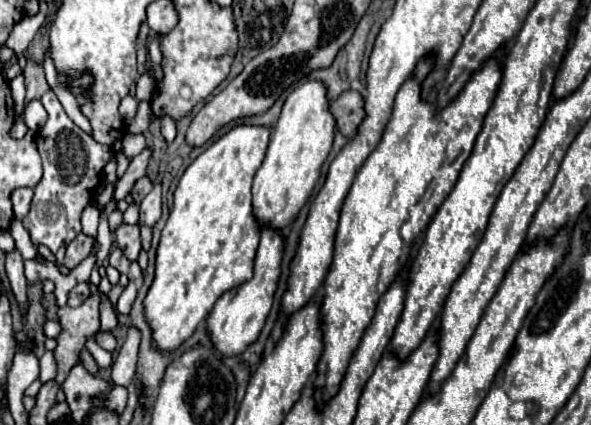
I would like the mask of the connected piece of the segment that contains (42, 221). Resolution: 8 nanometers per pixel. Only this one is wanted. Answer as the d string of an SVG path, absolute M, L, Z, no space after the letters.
M47 91L41 97L43 107L47 107L49 119L45 127L39 131L37 149L43 159L43 179L35 187L35 197L31 203L31 211L23 219L23 227L29 231L33 245L45 245L51 253L75 239L81 231L81 213L85 205L97 191L97 185L103 179L103 167L111 159L111 149L99 145L93 137L85 135L65 113L57 95Z

